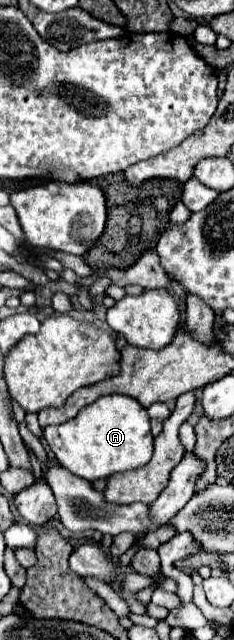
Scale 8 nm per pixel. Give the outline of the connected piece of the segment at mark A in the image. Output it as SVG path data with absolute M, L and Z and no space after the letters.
M105 395L81 409L77 417L55 427L45 427L45 439L59 463L85 481L105 479L119 471L143 467L153 455L147 409L125 395Z

